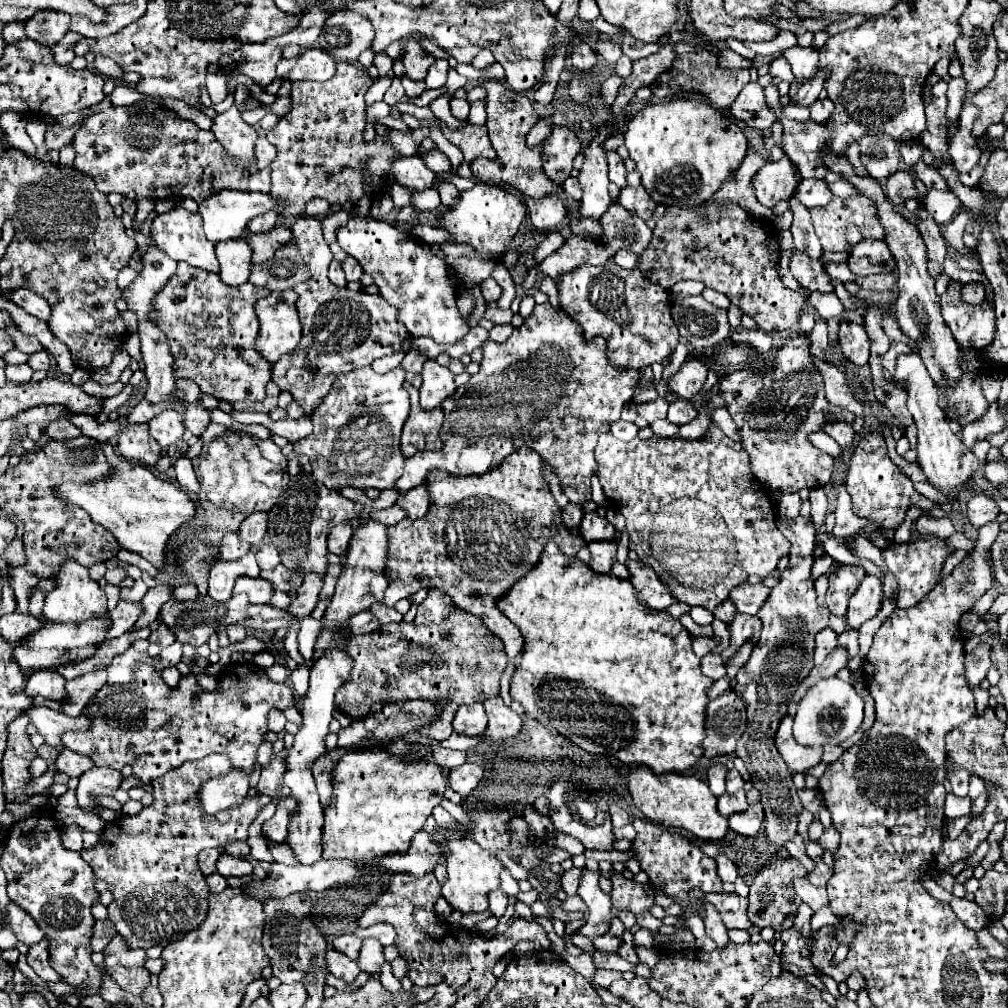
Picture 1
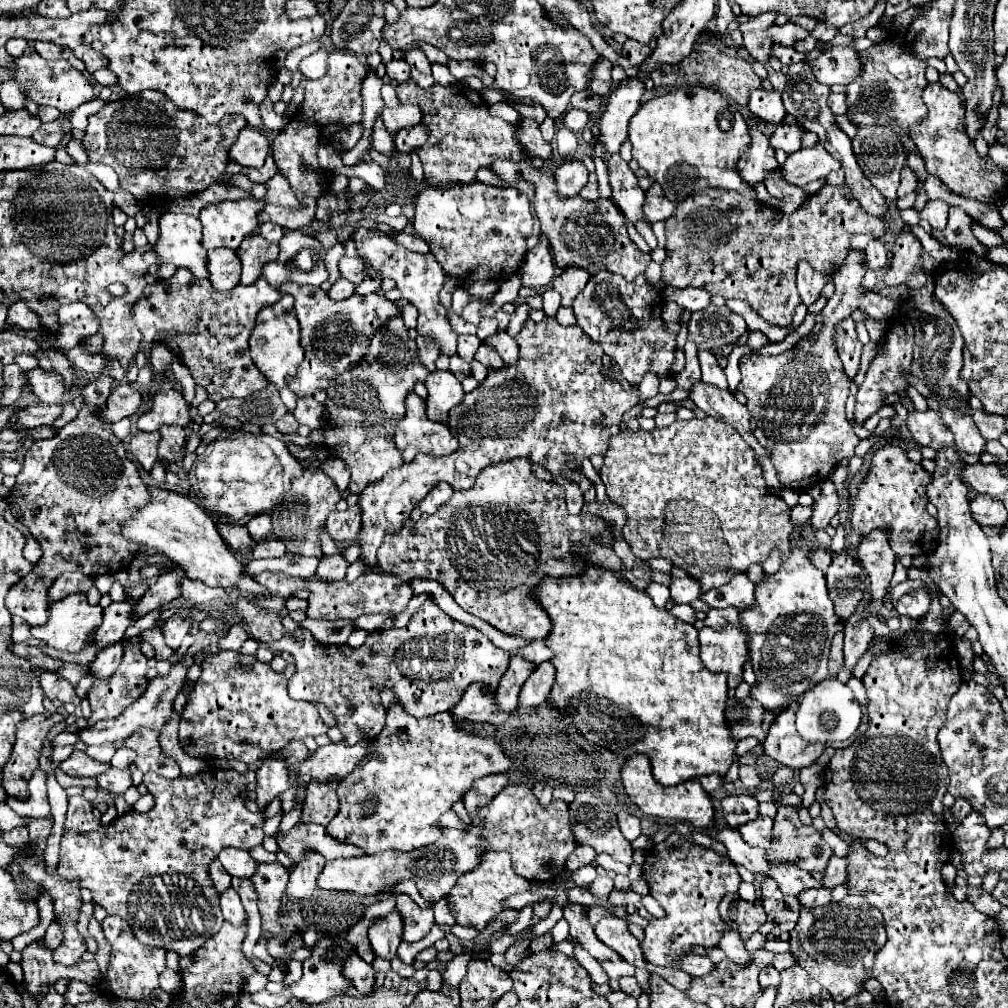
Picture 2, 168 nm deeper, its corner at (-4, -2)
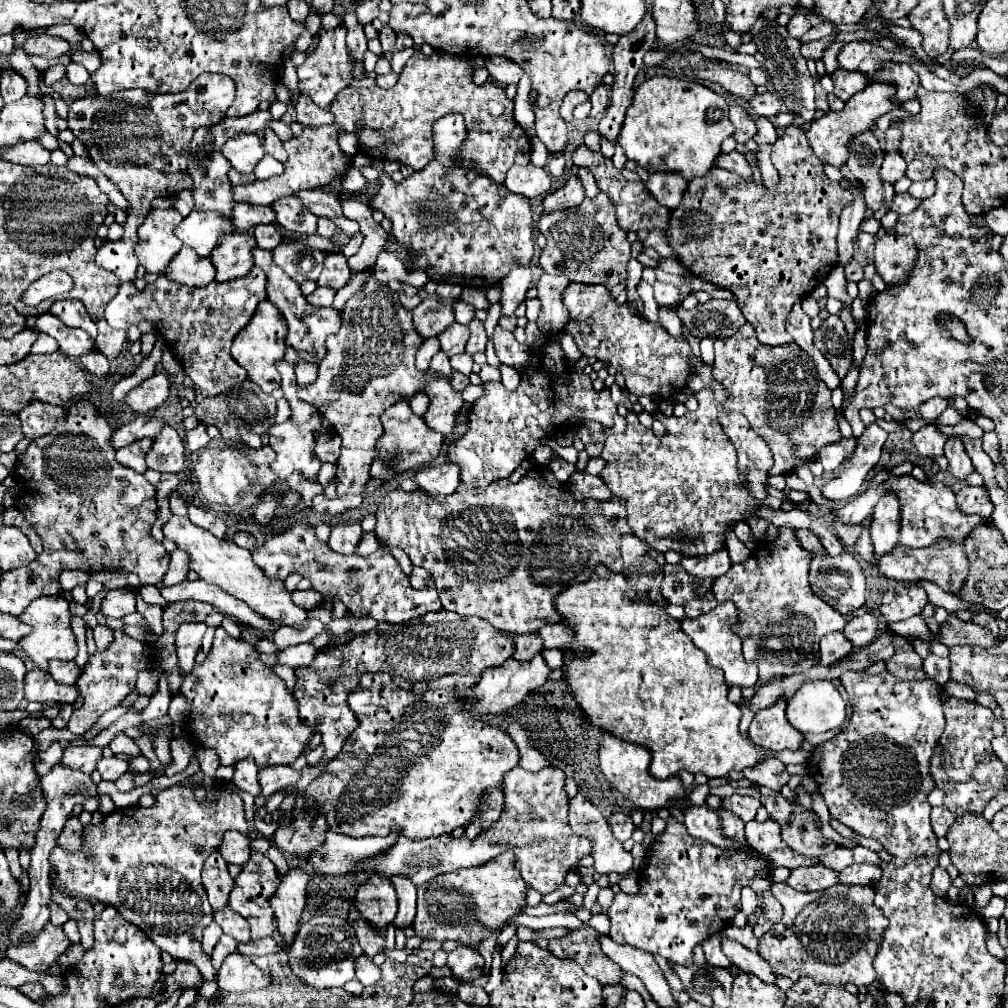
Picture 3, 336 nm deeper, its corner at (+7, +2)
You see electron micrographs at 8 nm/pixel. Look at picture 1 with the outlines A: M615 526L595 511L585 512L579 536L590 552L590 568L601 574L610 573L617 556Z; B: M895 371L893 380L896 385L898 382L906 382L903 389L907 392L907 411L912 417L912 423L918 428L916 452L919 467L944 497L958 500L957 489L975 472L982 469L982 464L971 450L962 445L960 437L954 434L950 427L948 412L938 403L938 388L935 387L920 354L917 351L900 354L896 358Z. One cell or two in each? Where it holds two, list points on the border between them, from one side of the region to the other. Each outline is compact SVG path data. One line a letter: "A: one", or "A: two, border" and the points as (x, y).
A: two, border (615, 540), (592, 540), (585, 543)
B: one

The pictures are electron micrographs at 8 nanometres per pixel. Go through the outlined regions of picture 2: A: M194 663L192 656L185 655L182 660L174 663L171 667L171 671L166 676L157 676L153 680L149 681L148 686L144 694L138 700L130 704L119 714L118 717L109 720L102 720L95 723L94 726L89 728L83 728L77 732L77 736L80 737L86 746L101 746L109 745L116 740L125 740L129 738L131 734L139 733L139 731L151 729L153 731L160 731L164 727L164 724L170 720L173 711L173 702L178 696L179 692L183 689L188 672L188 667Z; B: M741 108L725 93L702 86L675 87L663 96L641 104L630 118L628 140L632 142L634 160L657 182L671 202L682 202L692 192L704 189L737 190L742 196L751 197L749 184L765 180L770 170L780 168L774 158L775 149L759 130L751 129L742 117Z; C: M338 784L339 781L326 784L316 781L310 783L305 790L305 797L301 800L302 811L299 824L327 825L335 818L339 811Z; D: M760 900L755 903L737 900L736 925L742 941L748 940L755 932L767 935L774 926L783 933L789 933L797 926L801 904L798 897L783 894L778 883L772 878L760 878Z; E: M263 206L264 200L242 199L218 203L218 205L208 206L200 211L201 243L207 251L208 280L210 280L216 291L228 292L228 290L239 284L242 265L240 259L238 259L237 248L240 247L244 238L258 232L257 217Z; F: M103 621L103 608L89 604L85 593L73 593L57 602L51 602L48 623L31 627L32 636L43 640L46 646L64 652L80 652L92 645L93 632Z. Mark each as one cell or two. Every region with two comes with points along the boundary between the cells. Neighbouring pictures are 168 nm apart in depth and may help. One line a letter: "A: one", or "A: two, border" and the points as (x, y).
A: one
B: two, border (750, 128), (750, 141), (735, 167), (739, 176), (748, 185)
C: one
D: two, border (760, 900), (759, 902), (764, 910), (766, 921), (759, 930)
E: two, border (236, 250), (220, 246), (207, 251)
F: one

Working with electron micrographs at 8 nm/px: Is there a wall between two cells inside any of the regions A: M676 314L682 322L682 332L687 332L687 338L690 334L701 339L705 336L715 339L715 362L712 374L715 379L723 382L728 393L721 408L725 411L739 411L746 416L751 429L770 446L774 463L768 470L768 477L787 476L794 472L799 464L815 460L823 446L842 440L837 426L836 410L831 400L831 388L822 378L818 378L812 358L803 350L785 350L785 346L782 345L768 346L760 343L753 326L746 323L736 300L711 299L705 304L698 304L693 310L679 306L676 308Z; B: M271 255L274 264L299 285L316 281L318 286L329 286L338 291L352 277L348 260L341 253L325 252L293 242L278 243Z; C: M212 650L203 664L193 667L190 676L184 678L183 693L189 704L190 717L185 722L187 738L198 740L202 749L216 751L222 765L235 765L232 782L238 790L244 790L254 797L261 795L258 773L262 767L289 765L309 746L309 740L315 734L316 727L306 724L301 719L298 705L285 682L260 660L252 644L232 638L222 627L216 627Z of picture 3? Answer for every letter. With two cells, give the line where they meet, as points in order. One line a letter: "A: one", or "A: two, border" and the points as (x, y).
A: two, border (746, 323), (729, 336), (715, 340)
B: two, border (326, 252), (323, 259), (323, 267), (316, 280)
C: two, border (234, 764), (249, 756), (260, 768)

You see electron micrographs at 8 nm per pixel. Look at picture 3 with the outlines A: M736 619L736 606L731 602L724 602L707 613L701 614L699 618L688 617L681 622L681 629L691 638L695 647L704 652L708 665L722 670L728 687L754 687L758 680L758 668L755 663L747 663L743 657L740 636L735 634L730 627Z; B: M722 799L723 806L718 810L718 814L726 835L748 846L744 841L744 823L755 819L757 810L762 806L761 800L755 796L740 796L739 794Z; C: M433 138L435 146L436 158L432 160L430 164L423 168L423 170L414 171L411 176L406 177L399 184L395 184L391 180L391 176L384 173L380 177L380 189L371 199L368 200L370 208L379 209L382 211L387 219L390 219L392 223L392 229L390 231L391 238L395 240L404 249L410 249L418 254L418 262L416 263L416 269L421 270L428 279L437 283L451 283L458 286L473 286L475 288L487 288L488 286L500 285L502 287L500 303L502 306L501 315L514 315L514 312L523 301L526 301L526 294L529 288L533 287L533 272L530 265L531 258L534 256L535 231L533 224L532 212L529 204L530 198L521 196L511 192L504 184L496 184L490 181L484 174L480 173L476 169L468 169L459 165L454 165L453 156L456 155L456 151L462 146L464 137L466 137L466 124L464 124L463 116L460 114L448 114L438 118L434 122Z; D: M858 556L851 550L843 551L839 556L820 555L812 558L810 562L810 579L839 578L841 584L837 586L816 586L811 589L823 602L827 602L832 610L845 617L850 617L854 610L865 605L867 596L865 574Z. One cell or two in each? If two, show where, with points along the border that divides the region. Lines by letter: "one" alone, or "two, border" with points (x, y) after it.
A: one
B: two, border (721, 809), (732, 812), (744, 822)
C: two, border (529, 265), (516, 264), (499, 283)
D: one

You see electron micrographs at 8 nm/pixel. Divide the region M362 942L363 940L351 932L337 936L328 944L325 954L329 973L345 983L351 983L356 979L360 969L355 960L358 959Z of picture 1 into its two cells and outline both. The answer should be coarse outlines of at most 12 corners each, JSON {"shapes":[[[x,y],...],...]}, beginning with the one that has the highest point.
{"shapes":[[[354,933],[337,936],[333,950],[357,960],[362,942]],[[328,944],[327,969],[351,983],[360,969],[355,960]]]}

